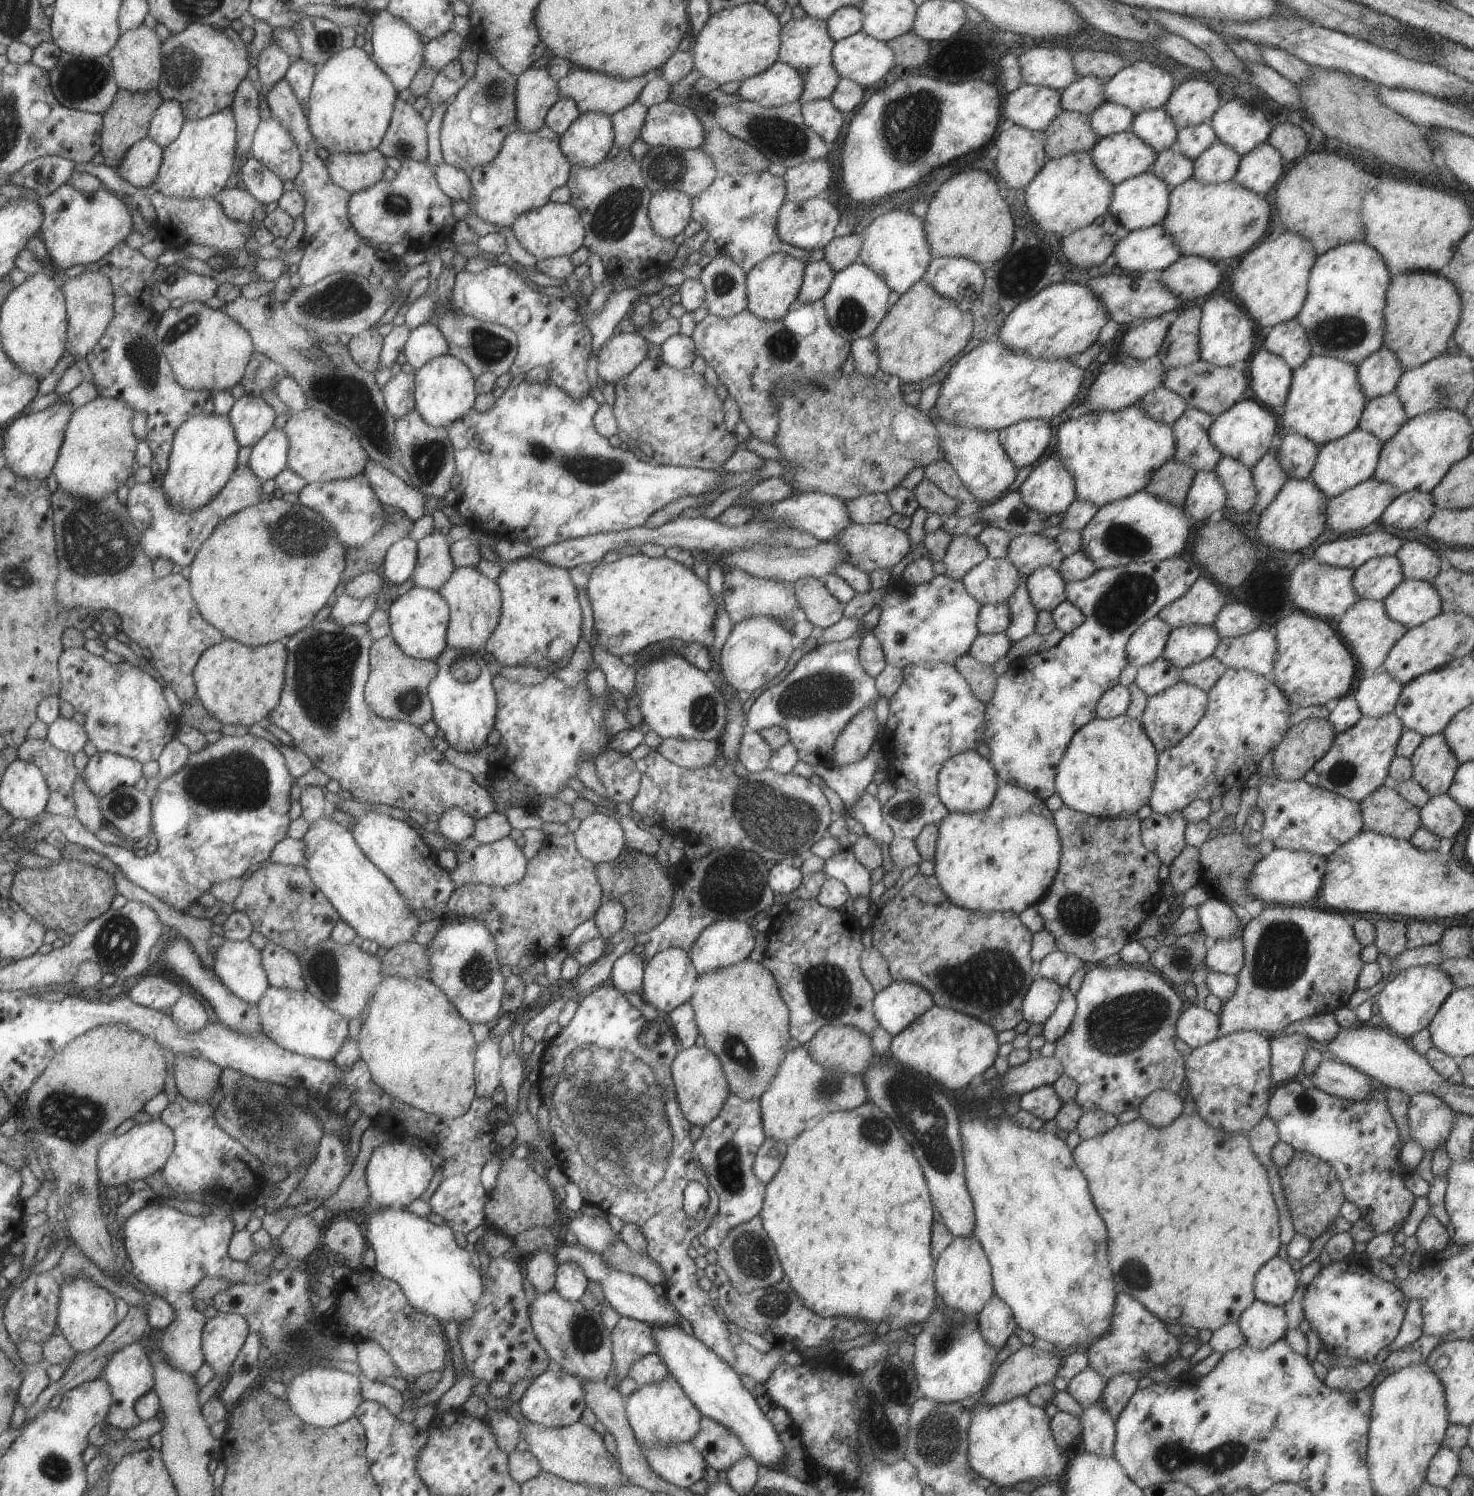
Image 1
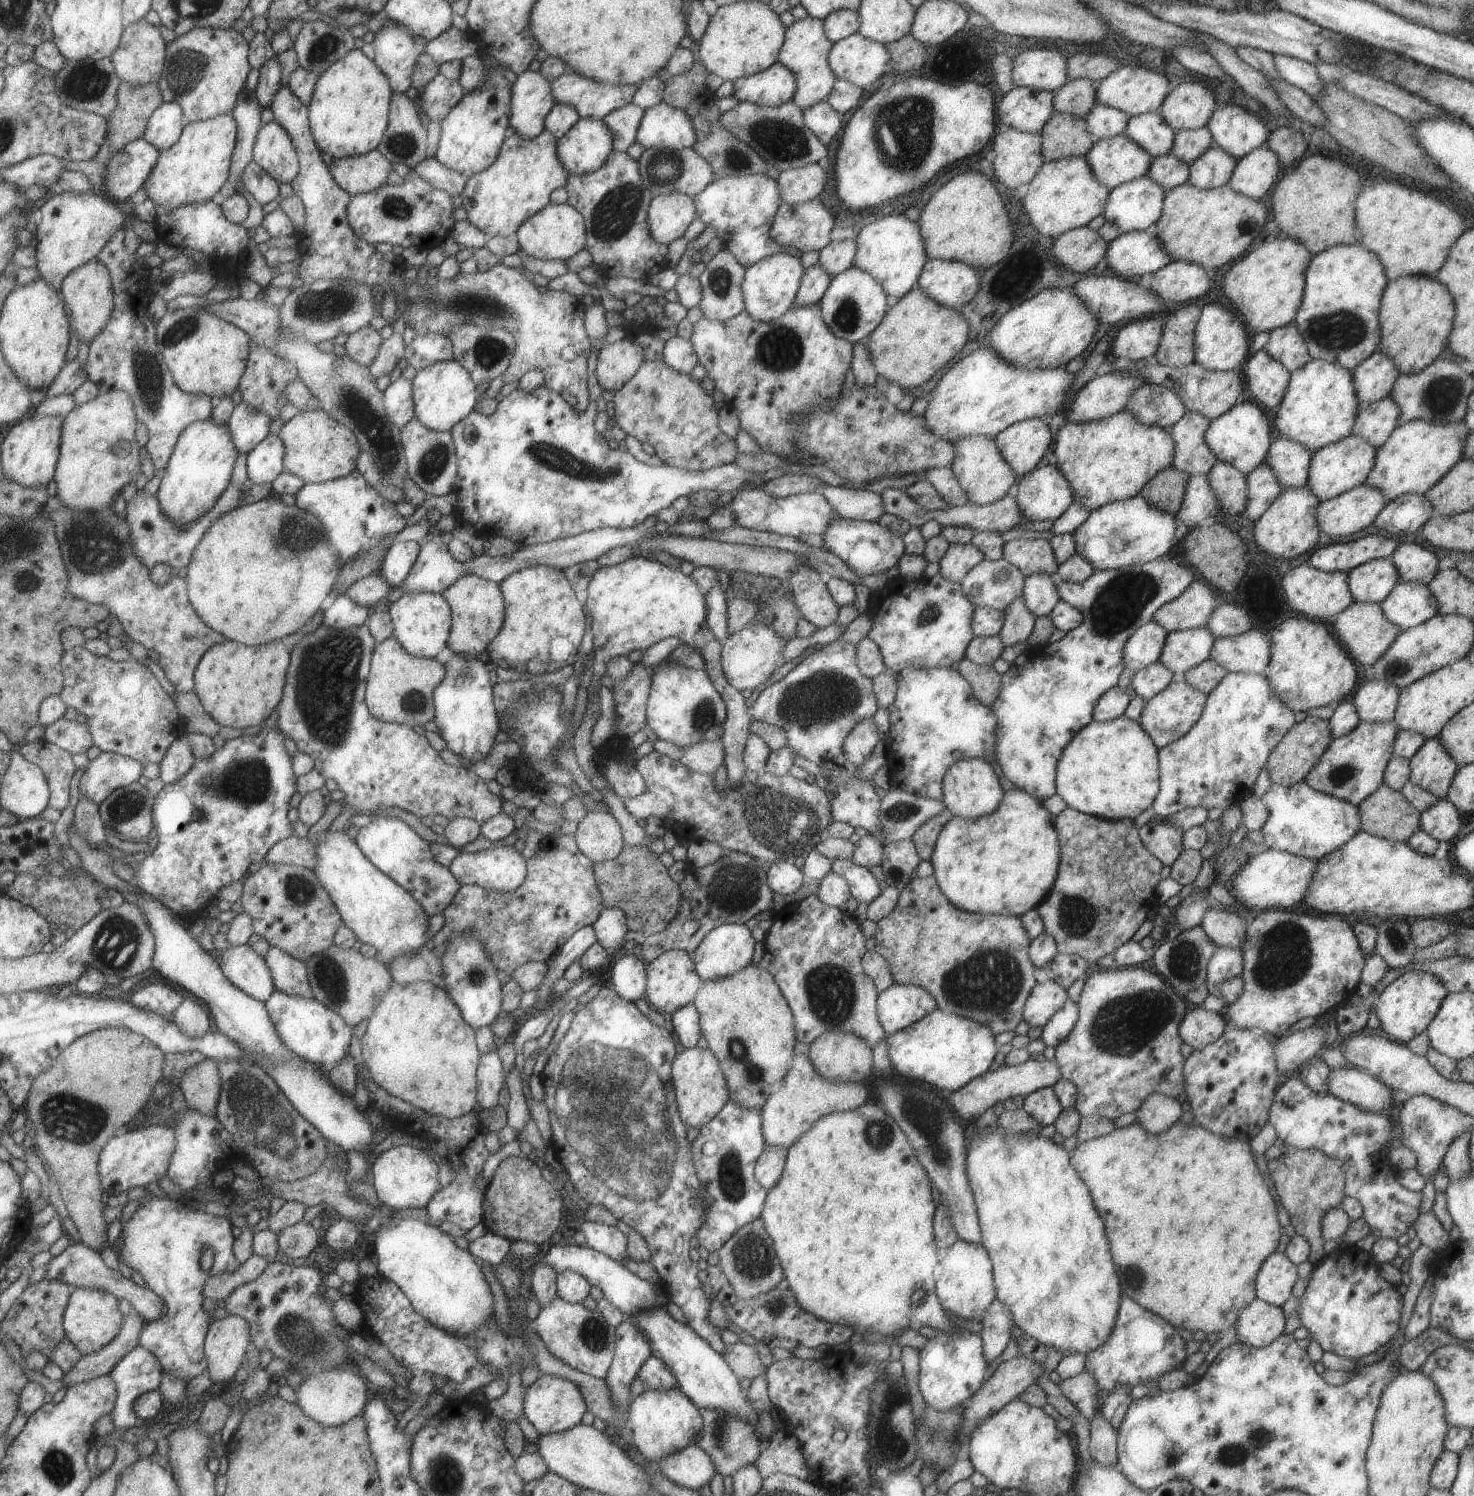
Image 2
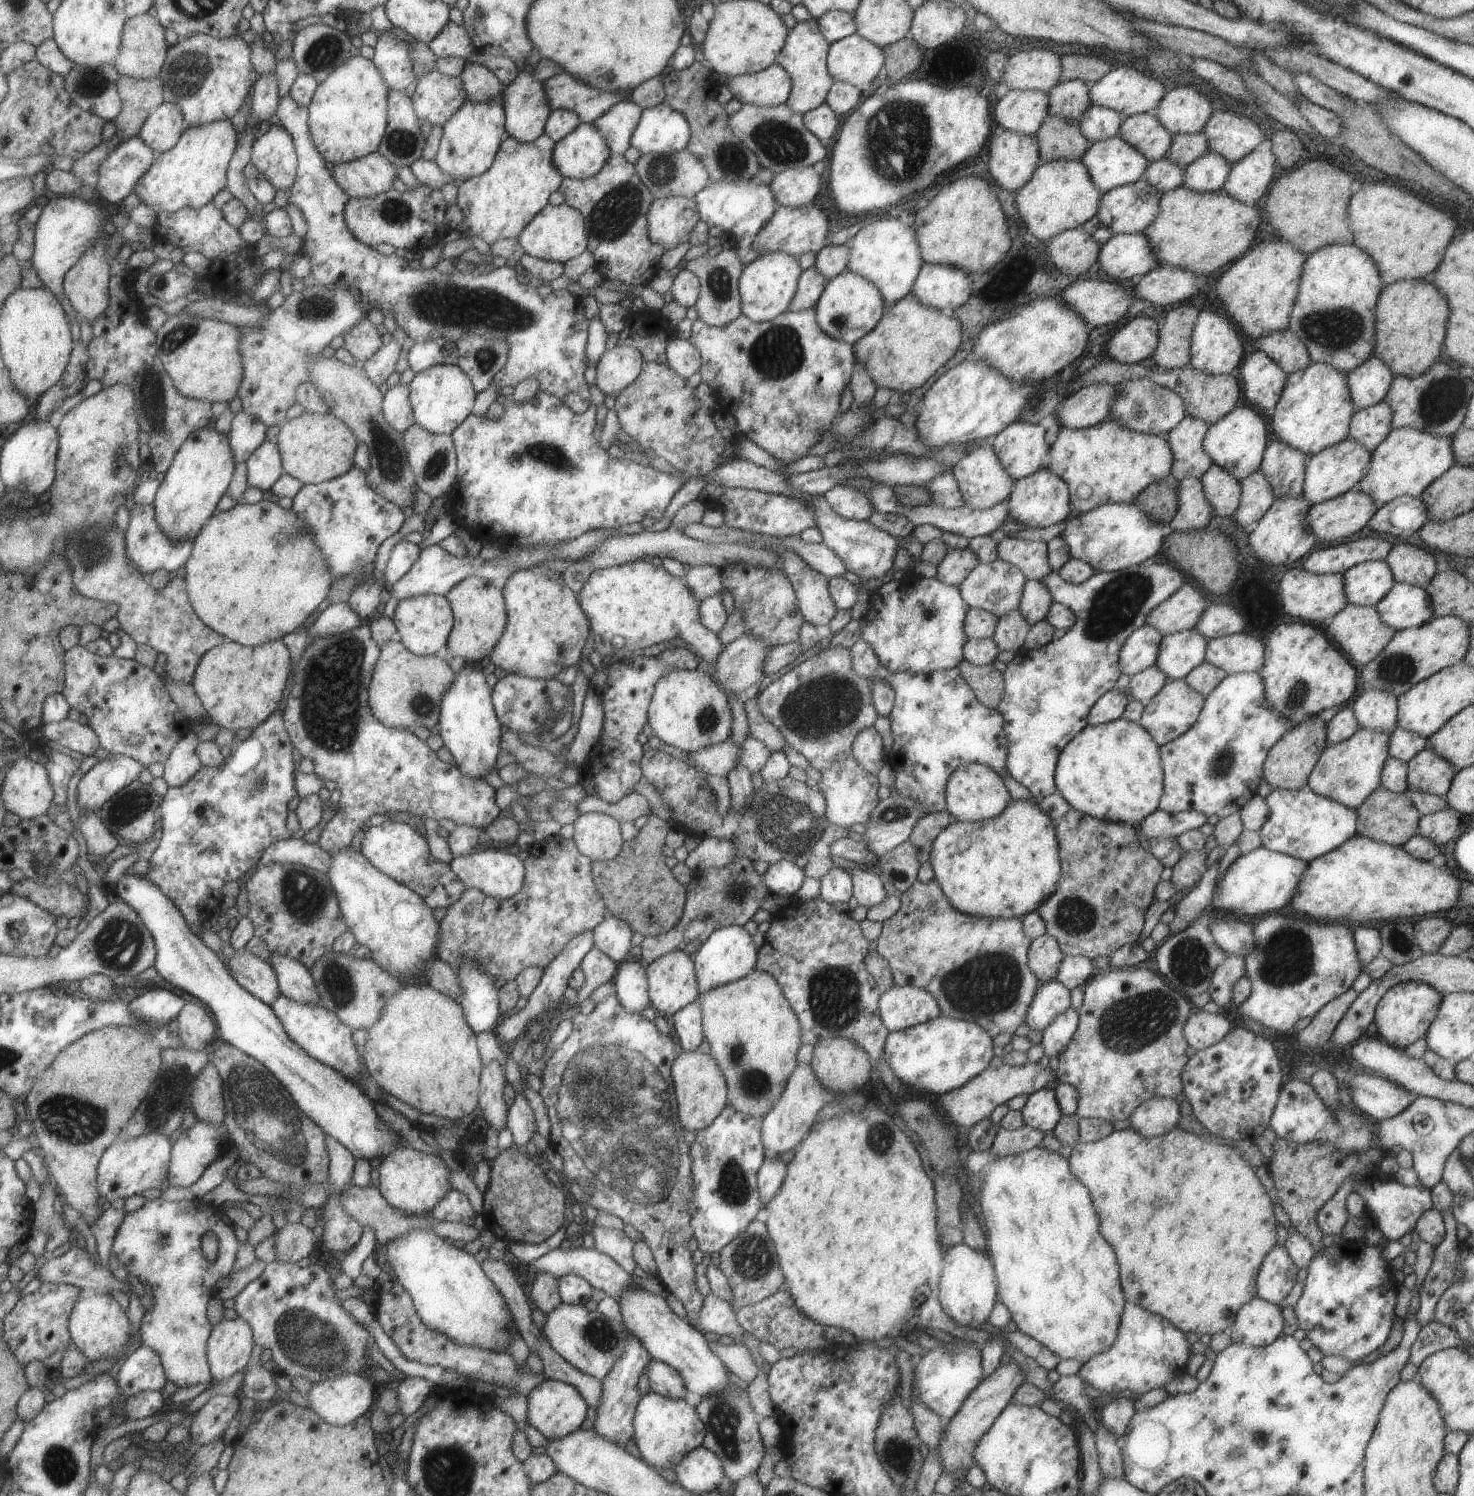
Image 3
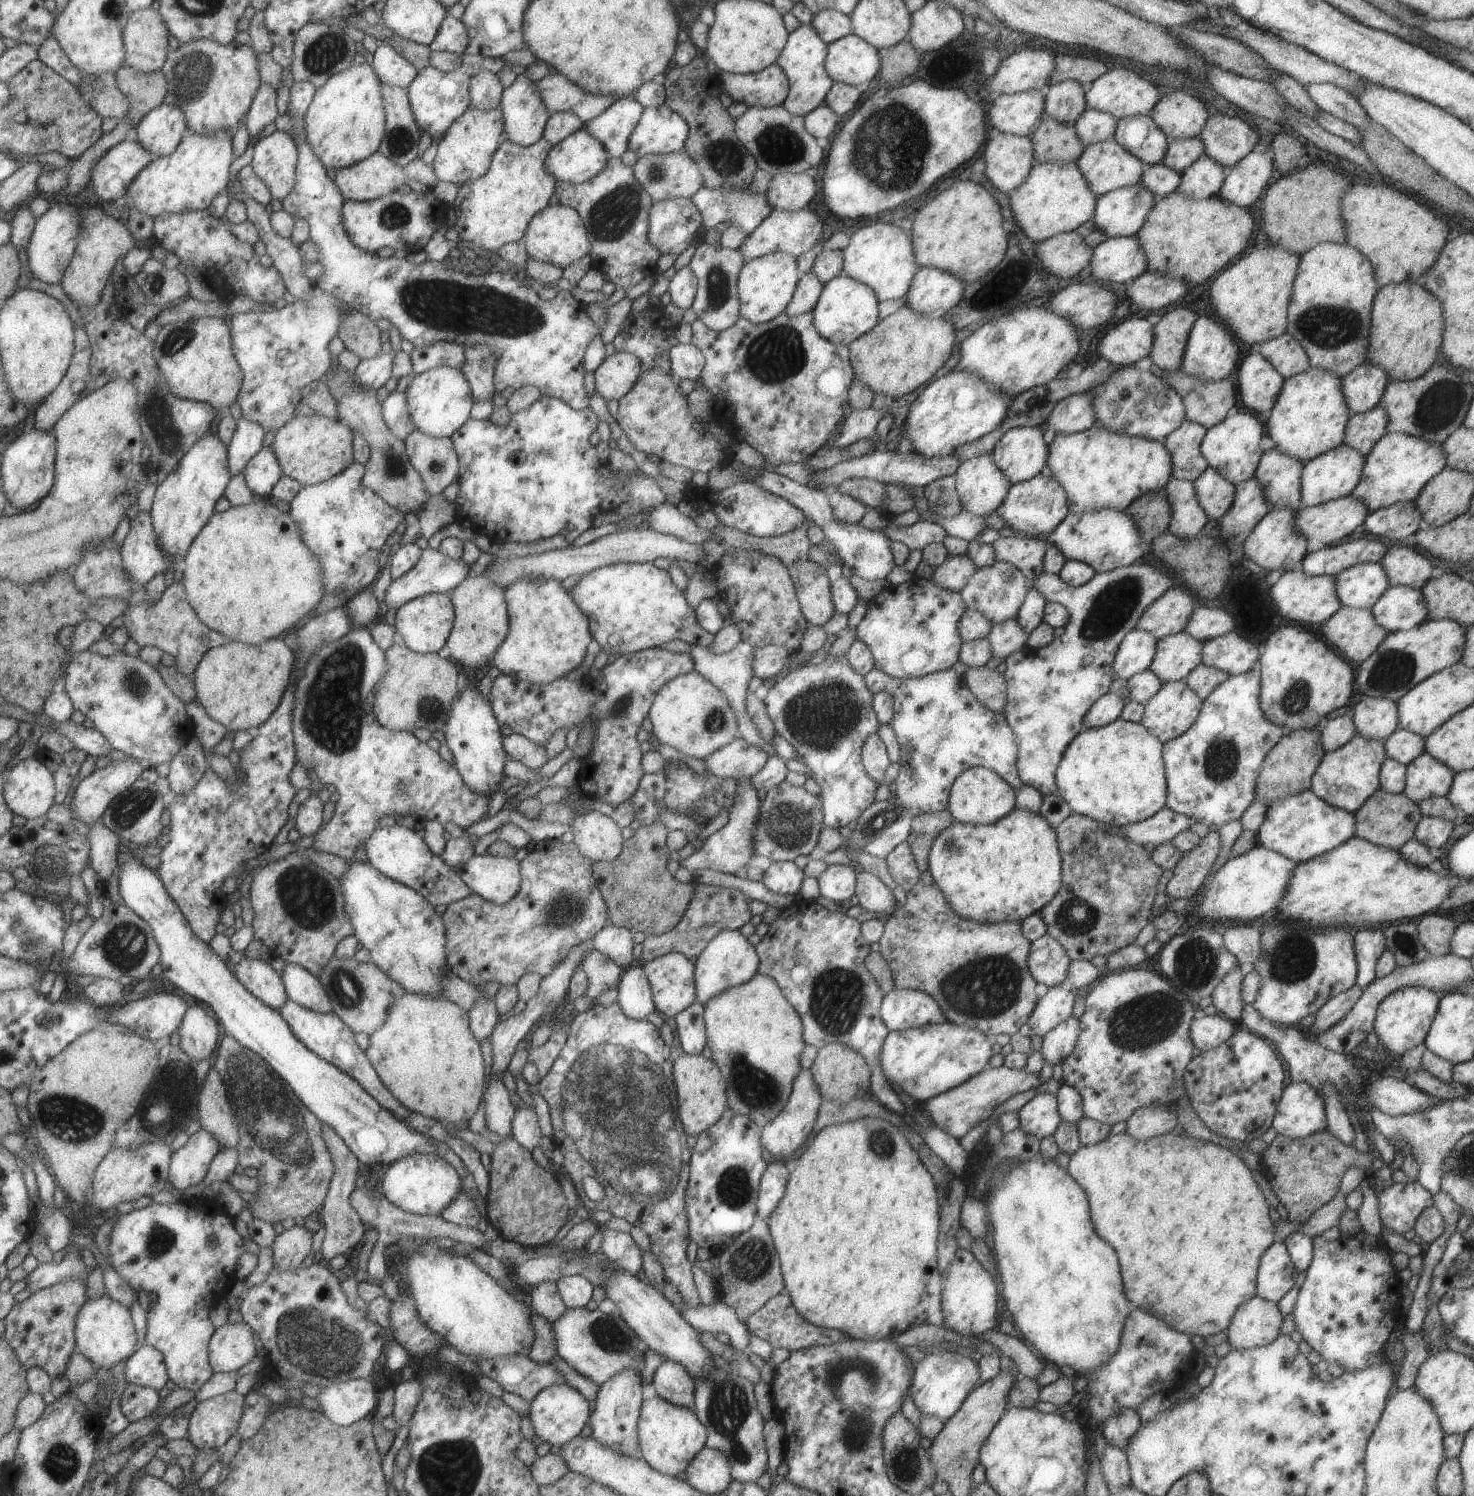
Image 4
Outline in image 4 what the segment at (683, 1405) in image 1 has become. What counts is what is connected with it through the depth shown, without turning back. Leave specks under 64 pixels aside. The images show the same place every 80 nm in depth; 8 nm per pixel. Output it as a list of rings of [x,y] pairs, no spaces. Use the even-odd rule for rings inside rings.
[[[648,1393],[642,1399],[636,1424],[640,1457],[654,1470],[674,1477],[681,1474],[696,1452],[706,1443],[704,1424],[688,1408],[675,1406],[659,1396]]]

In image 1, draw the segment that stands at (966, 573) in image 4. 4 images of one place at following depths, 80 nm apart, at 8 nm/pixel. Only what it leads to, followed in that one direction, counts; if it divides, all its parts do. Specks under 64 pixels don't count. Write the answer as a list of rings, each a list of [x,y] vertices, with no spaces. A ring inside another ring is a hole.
[[[953,537],[947,545],[942,558],[945,571],[949,578],[959,580],[965,573],[987,557],[986,548],[971,537]]]

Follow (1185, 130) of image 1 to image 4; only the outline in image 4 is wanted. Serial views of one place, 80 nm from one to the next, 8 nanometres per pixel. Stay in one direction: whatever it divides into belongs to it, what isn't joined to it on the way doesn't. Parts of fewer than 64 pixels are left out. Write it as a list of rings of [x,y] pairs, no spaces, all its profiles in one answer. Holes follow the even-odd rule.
[[[1199,137],[1168,139],[1165,156],[1161,159],[1161,163],[1181,174],[1184,168],[1187,168],[1192,162],[1203,156],[1203,145]]]

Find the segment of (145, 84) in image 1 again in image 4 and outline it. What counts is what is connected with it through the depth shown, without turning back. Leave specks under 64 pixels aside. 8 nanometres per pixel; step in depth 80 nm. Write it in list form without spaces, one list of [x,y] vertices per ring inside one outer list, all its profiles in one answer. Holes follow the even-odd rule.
[[[149,7],[131,12],[124,30],[124,65],[143,72],[161,71],[170,55],[170,33],[159,9]]]

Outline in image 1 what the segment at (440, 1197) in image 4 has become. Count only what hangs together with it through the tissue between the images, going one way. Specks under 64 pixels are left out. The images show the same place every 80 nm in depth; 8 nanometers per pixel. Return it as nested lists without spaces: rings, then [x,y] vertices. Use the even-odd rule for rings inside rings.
[[[393,1141],[391,1144],[380,1144],[371,1152],[365,1178],[373,1202],[382,1207],[399,1210],[425,1192],[433,1173],[431,1160],[419,1148]]]

